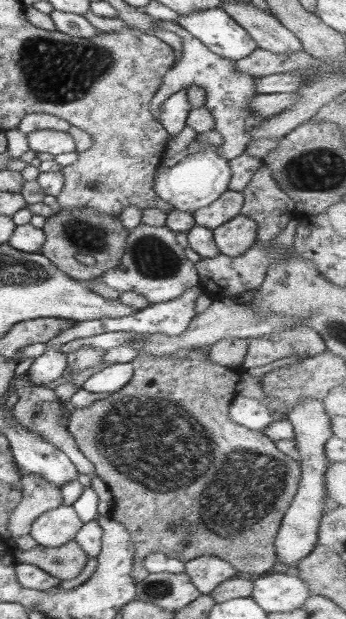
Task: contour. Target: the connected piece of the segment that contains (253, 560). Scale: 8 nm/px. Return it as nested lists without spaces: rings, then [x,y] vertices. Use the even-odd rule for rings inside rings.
[[[179,349],[177,352],[159,357],[145,351],[131,361],[133,365],[132,379],[120,389],[112,394],[104,394],[102,400],[96,400],[94,404],[84,408],[73,408],[68,416],[67,428],[75,439],[76,445],[82,454],[95,466],[96,474],[104,481],[110,489],[114,498],[115,507],[110,511],[111,519],[118,521],[130,535],[135,547],[135,560],[131,569],[131,579],[137,583],[142,581],[149,573],[143,566],[142,560],[152,552],[164,553],[168,557],[180,561],[190,561],[201,555],[214,555],[226,560],[233,565],[237,571],[257,573],[265,575],[267,571],[277,562],[275,541],[281,522],[286,514],[286,510],[297,495],[298,485],[301,479],[300,462],[295,455],[284,455],[280,452],[274,440],[266,437],[264,432],[248,429],[229,416],[231,401],[237,396],[235,385],[240,379],[240,373],[234,369],[227,368],[209,362],[206,352],[194,349]]]

